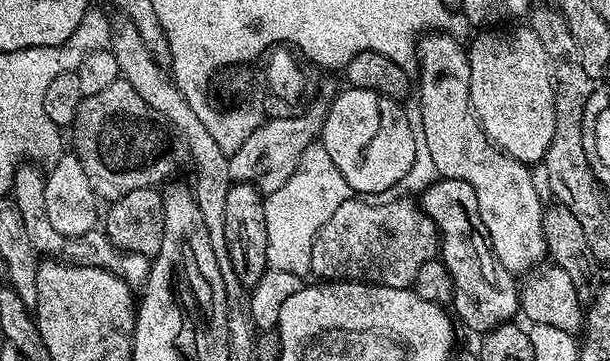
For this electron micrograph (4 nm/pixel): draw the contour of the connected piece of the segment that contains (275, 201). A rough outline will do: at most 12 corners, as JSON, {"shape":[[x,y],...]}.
{"shape":[[320,142],[264,201],[268,266],[304,278],[354,193]]}

